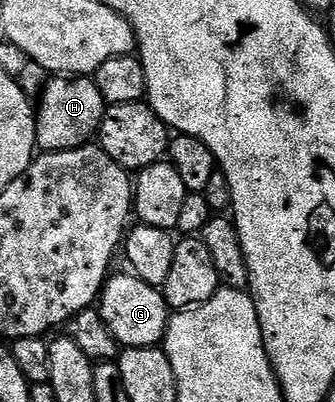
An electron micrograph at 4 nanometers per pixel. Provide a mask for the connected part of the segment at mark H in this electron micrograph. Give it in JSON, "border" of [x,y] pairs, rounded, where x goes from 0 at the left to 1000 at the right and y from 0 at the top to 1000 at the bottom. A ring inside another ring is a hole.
{"border":[[[260,189],[155,192],[128,216],[116,249],[107,271],[107,361],[131,381],[212,373],[263,356],[293,331],[319,266],[281,197]]]}

